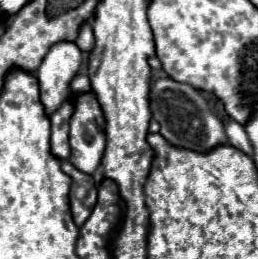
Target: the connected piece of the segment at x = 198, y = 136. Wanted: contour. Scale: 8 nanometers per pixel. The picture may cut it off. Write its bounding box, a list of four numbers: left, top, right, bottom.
[149,77,229,153]

